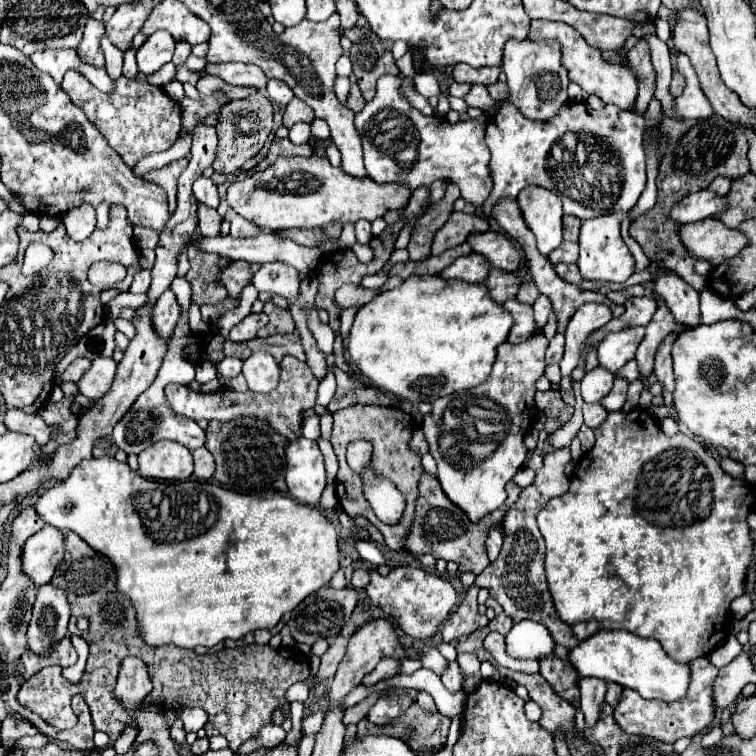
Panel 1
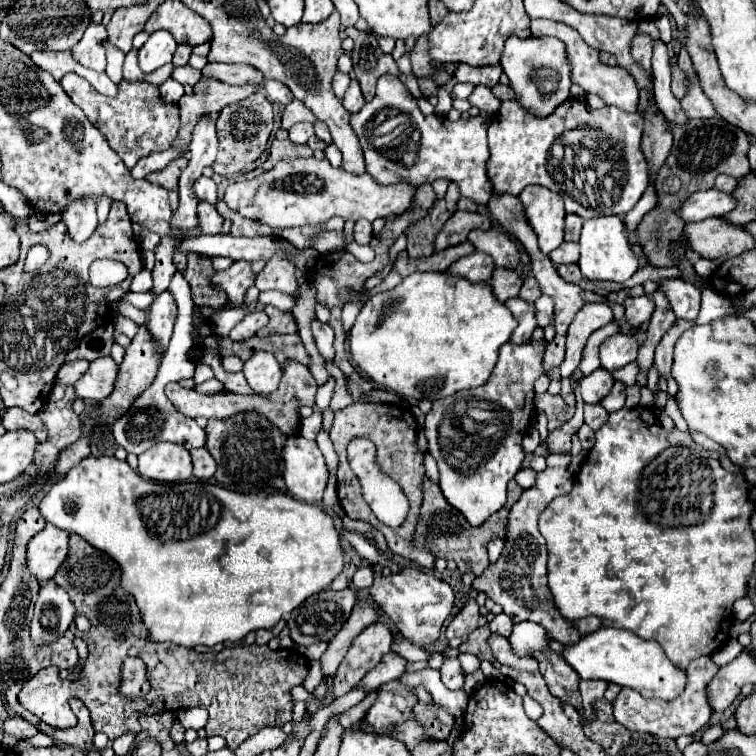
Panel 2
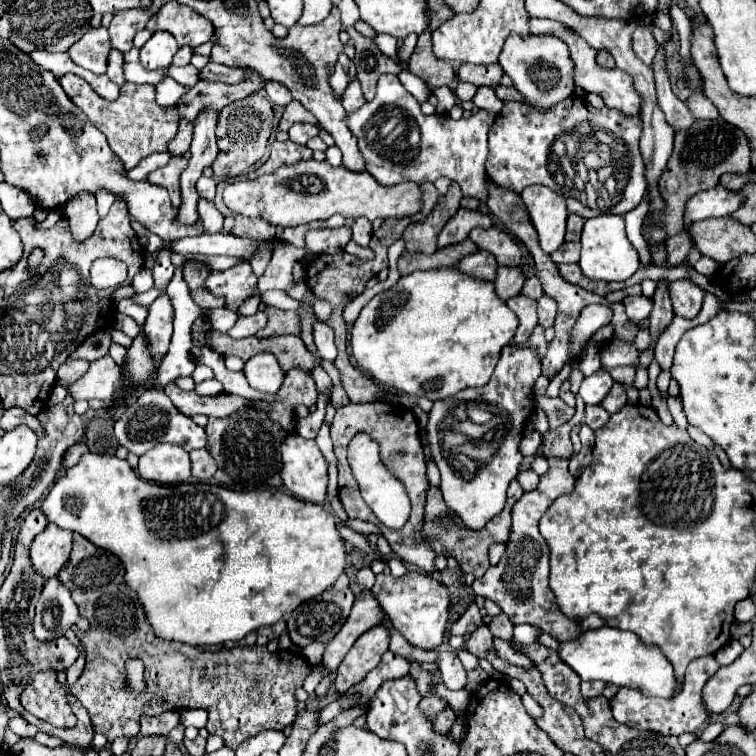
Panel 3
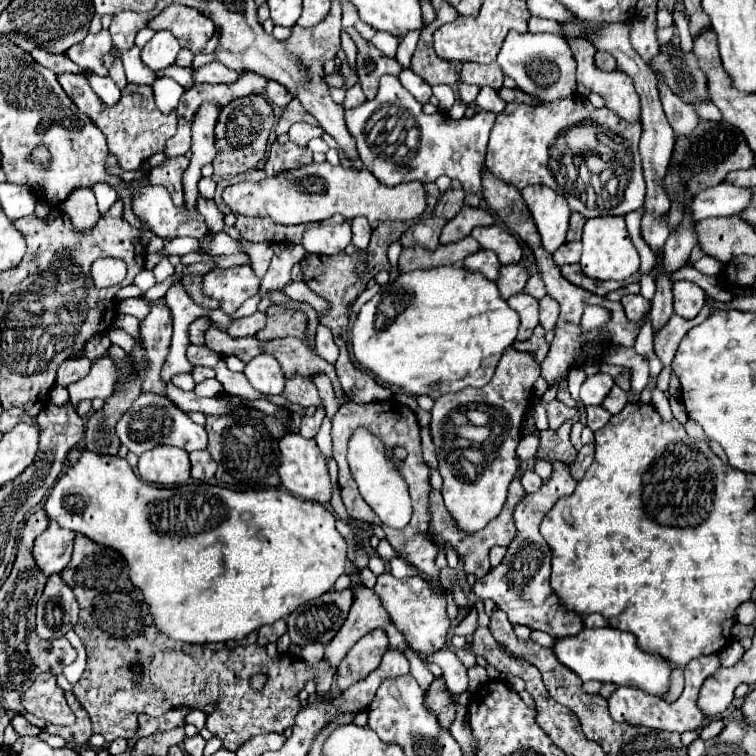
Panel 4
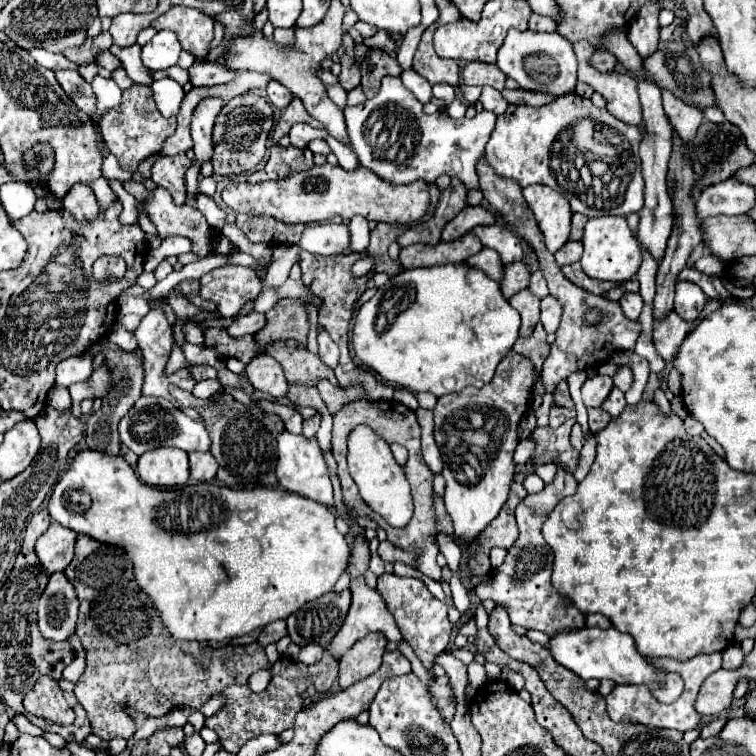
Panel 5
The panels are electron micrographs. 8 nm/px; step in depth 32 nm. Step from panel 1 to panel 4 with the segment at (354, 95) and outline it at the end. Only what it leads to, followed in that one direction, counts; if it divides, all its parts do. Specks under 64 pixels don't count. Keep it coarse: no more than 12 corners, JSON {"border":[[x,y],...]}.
{"border":[[356,84],[346,90],[344,108],[356,108],[366,100]]}

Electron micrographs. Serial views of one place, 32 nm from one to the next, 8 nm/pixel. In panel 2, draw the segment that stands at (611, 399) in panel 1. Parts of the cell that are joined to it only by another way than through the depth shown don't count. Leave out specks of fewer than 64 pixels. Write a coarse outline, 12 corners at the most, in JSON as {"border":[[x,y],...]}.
{"border":[[614,382],[612,392],[600,402],[616,412],[626,402],[626,386]]}

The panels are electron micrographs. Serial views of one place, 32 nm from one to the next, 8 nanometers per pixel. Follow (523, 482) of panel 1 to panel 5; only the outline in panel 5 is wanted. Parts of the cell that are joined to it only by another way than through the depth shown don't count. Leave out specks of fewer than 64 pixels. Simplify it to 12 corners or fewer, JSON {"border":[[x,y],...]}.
{"border":[[528,474],[524,488],[536,494],[544,488],[538,474]]}

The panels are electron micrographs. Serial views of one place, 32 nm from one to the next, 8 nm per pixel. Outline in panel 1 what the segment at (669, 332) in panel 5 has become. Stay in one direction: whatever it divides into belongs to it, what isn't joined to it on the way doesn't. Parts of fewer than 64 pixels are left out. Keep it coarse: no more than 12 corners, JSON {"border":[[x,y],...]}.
{"border":[[676,332],[656,350],[654,372],[666,392],[674,392],[672,344]]}

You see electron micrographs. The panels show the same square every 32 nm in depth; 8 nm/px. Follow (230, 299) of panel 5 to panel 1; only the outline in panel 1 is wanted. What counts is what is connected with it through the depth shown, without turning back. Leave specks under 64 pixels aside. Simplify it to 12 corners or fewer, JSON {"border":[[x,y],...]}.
{"border":[[230,264],[218,274],[228,296],[240,300],[252,284],[250,264]]}

